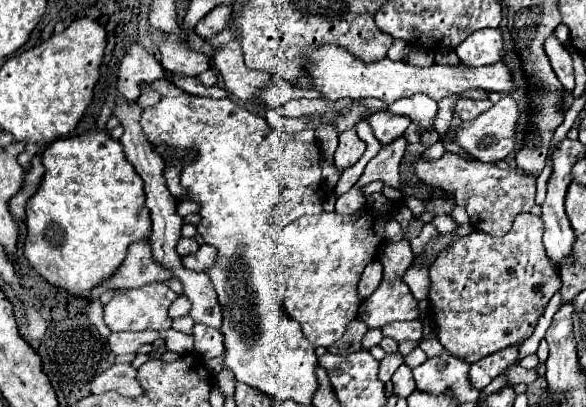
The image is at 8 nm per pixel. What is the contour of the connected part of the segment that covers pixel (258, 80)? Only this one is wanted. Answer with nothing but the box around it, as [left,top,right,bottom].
[214,41,272,103]

